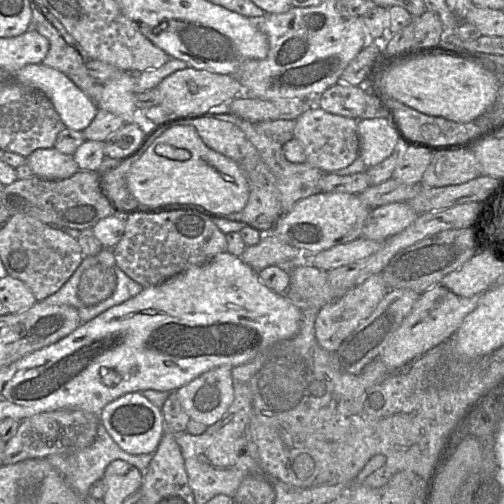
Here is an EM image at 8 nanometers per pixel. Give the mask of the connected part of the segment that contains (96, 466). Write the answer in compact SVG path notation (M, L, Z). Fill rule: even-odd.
M99 422L95 441L89 447L74 453L56 454L47 458L48 462L59 472L67 484L80 496L90 497L90 488L97 480L103 479L107 466L114 460L123 460L141 472L146 471L154 453L133 455L123 451L107 433L104 425Z

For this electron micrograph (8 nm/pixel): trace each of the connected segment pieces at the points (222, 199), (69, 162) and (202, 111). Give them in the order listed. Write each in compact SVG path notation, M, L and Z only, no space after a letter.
M189 124L175 125L135 157L127 175L130 194L143 206L159 210L196 210L210 216L241 211L249 199L249 184L232 159L209 148Z
M54 147L39 148L27 157L34 176L47 180L61 180L78 172L79 166L72 155L63 154Z
M187 67L164 78L157 86L161 96L160 106L172 116L203 116L215 107L223 107L229 101L244 93L234 75L225 75Z

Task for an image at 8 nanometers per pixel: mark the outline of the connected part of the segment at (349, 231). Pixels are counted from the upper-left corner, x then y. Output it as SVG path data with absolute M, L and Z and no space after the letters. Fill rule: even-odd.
M319 192L301 199L289 212L284 213L272 233L306 253L315 253L360 238L370 211L358 194Z

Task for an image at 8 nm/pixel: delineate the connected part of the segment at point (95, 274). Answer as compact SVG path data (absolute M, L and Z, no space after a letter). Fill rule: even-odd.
M98 263L83 272L78 288L78 297L85 305L96 305L110 297L115 287L114 271Z

